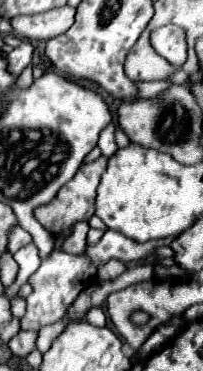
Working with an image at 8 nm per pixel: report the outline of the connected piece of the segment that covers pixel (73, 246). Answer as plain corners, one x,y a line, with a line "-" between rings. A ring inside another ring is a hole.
81,221
74,225
72,235
68,237
68,241
62,245
62,251
72,253
72,255
84,255
86,251
86,233
90,226
88,222

